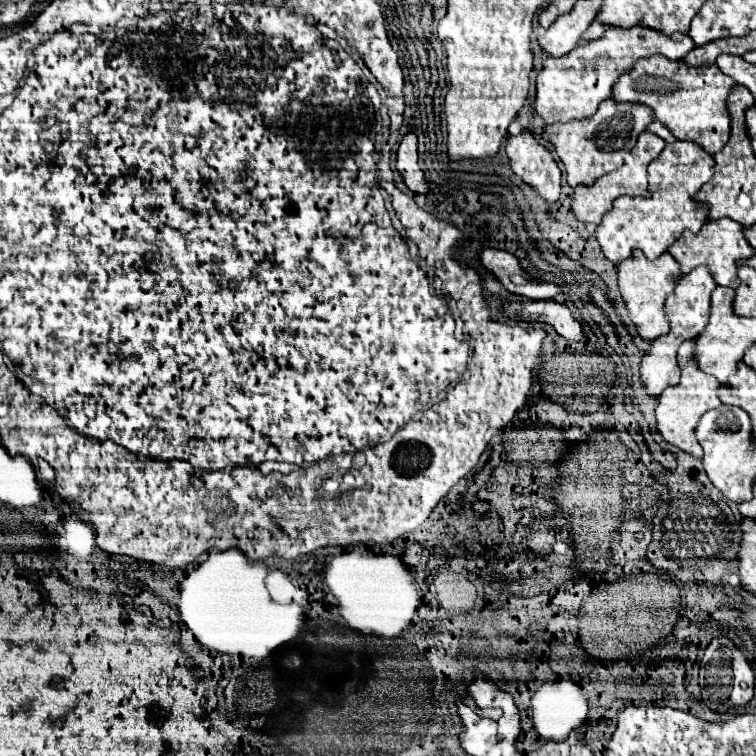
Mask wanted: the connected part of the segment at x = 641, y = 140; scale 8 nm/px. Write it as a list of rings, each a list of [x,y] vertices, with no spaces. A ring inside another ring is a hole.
[[[642,133],[638,137],[636,145],[626,155],[624,165],[620,169],[602,175],[590,189],[586,189],[586,187],[574,189],[574,199],[572,199],[572,213],[574,213],[574,217],[578,221],[582,221],[582,223],[598,225],[598,221],[602,221],[604,213],[610,211],[610,205],[614,203],[616,197],[620,197],[620,195],[640,195],[640,197],[644,197],[644,193],[646,193],[646,167],[648,167],[650,161],[654,161],[660,155],[664,145],[666,143],[658,135]]]

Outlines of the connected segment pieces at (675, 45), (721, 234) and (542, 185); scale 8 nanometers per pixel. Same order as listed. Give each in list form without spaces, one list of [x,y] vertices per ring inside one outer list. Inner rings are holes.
[[[606,29],[604,37],[592,41],[590,45],[578,45],[566,57],[554,59],[548,57],[544,61],[542,71],[536,77],[536,115],[544,119],[546,125],[566,123],[572,119],[586,119],[596,113],[598,105],[610,97],[610,89],[614,81],[634,65],[640,57],[664,55],[666,59],[680,59],[695,47],[688,35],[672,41],[662,33],[654,33],[654,29]]]
[[[722,217],[722,219],[716,219],[716,221],[706,221],[696,235],[686,231],[674,245],[668,247],[668,253],[678,261],[682,275],[690,273],[698,265],[706,265],[710,269],[714,281],[718,285],[730,287],[730,289],[736,289],[736,285],[738,285],[736,261],[750,257],[752,251],[754,249],[750,249],[748,241],[742,233],[742,225],[738,225],[736,221],[730,221],[728,217]]]
[[[528,131],[510,137],[506,143],[512,171],[530,185],[544,201],[554,203],[560,197],[560,169],[546,147]]]

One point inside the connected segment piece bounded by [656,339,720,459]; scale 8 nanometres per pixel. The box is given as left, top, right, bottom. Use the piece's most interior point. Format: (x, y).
(680, 406)

